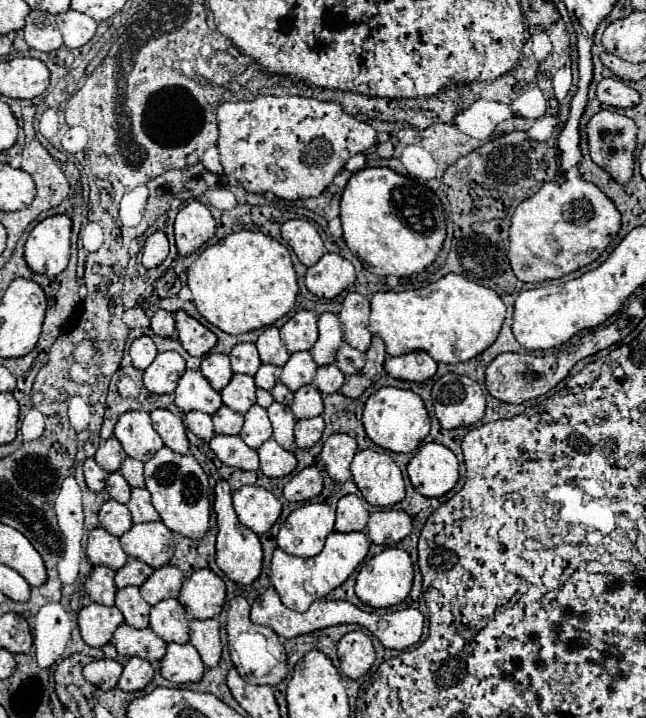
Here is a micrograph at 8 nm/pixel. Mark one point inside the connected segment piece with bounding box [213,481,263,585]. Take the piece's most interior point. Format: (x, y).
(239, 553)

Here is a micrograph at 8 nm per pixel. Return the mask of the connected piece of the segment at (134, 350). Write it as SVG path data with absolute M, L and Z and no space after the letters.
M145 335L145 337L139 337L131 343L129 353L131 353L131 359L133 359L133 367L145 371L157 355L157 347L155 347L153 339Z

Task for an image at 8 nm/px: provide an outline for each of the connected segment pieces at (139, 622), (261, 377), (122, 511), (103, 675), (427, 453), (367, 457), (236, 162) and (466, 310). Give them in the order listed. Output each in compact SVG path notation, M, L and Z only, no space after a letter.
M125 587L117 591L115 605L125 617L125 623L135 627L135 629L145 629L149 627L149 605L139 593L139 587Z
M261 365L257 375L255 375L255 385L261 389L271 391L275 387L275 383L281 377L281 367L273 367L273 365Z
M109 499L103 507L101 507L101 511L99 511L99 525L105 529L105 531L109 531L111 535L115 535L115 537L121 537L125 531L129 531L131 529L131 513L129 513L129 509L123 505L123 503L119 503L119 501L115 501L115 499Z
M101 659L101 661L89 663L85 667L83 675L91 685L95 685L95 687L99 687L103 691L109 691L109 689L113 689L117 685L117 681L121 677L121 671L123 671L123 667L117 661Z
M425 443L407 465L409 479L417 493L441 497L449 493L459 479L459 463L451 449L441 443Z
M359 451L351 463L353 481L373 507L391 507L405 499L405 483L397 463L387 453Z
M267 95L267 97L257 97L255 101L237 101L237 103L221 103L217 107L217 125L219 125L219 155L221 155L221 167L223 173L229 177L235 177L245 191L249 193L267 193L271 191L273 195L287 199L287 201L295 201L295 199L305 199L305 197L317 197L323 193L323 189L335 179L335 175L343 169L343 165L357 153L365 153L367 149L377 145L377 131L367 123L361 121L353 115L347 115L345 111L341 111L339 103L333 101L319 101L319 99L311 99L311 97L275 97L275 95Z
M449 273L421 289L375 293L371 297L369 331L385 341L389 355L425 351L437 363L461 363L477 357L497 339L503 319L505 305L493 289Z

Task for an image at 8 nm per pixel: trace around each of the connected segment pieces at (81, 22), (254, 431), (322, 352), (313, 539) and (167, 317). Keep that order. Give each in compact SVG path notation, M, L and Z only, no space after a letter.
M73 9L55 15L55 19L63 33L63 43L69 49L83 47L95 35L95 29L97 29L97 23L91 17Z
M253 405L245 413L245 425L239 435L251 449L259 449L271 437L271 423L267 417L267 409Z
M323 313L319 317L319 339L309 351L317 365L331 365L335 363L335 353L343 343L341 321L333 313Z
M307 503L291 511L279 529L277 545L289 555L315 557L333 531L335 511L325 503Z
M157 311L151 317L151 331L159 337L173 337L175 333L175 315L169 311Z

